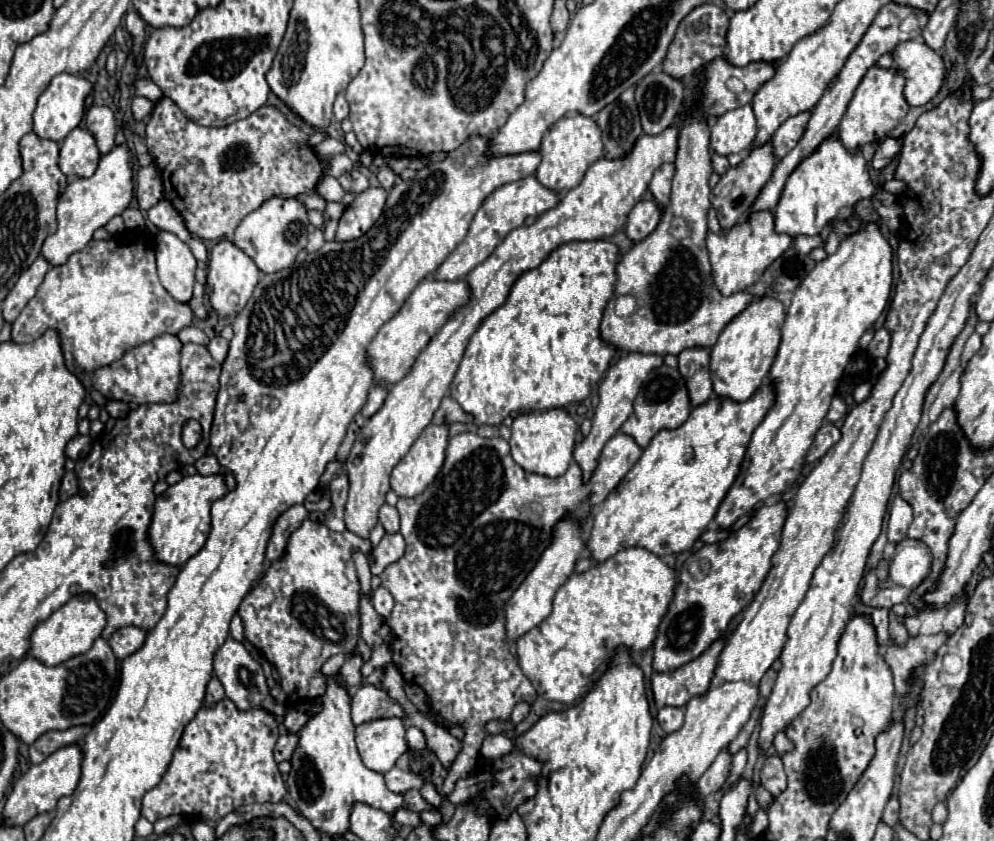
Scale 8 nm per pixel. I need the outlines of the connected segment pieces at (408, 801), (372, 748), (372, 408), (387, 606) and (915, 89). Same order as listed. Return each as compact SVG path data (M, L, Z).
M410 789L408 793L404 793L404 807L414 811L414 813L422 813L422 811L430 811L434 809L422 795L418 789Z
M392 717L392 719L376 719L376 721L368 721L356 727L356 745L358 745L358 753L362 757L362 763L378 773L388 773L398 757L402 753L406 753L406 745L404 745L404 725L400 719Z
M374 385L372 389L370 389L370 393L368 393L368 401L366 401L366 405L362 407L362 415L374 415L378 409L380 409L380 405L384 403L384 397L386 397L386 389L380 389L380 385Z
M378 587L378 589L374 591L374 595L372 595L372 605L374 605L374 609L376 609L384 619L388 619L390 613L392 613L392 607L394 607L394 599L392 599L392 595L390 595L388 589Z
M918 41L898 43L892 51L894 69L904 77L908 105L926 105L942 87L942 57Z

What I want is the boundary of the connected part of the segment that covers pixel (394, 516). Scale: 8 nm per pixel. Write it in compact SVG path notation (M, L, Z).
M384 503L384 505L380 507L378 517L380 517L380 525L386 529L386 533L388 533L388 535L394 535L394 533L398 533L398 531L400 531L398 511L396 511L394 507L390 507L390 505L386 505L386 503Z

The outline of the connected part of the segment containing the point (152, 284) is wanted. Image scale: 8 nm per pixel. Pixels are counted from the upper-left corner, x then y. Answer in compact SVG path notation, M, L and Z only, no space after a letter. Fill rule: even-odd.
M118 233L108 241L90 241L82 251L70 255L66 265L52 267L46 273L36 295L22 309L20 317L12 323L10 341L30 343L52 327L60 335L66 369L74 375L80 375L110 365L112 361L118 361L128 349L140 343L148 343L158 335L178 333L180 329L188 327L190 321L192 321L190 305L180 305L178 301L172 301L172 297L158 281L154 245L150 247L150 243L142 237L134 239L128 233Z

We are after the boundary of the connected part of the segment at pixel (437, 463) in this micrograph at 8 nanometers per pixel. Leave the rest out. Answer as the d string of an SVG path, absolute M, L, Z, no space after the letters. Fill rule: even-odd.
M428 425L414 447L390 473L390 487L398 497L420 495L438 475L448 445L448 425Z

